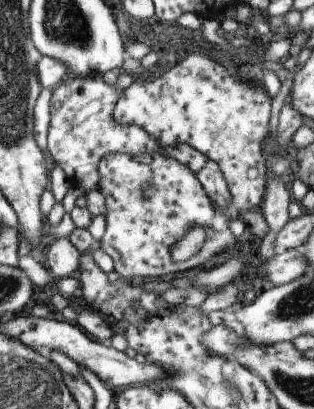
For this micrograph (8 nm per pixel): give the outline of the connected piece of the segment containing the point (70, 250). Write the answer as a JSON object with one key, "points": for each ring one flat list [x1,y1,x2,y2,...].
{"points":[[59,238,44,250,43,265,56,279,76,277,80,266,81,253,69,238]]}

